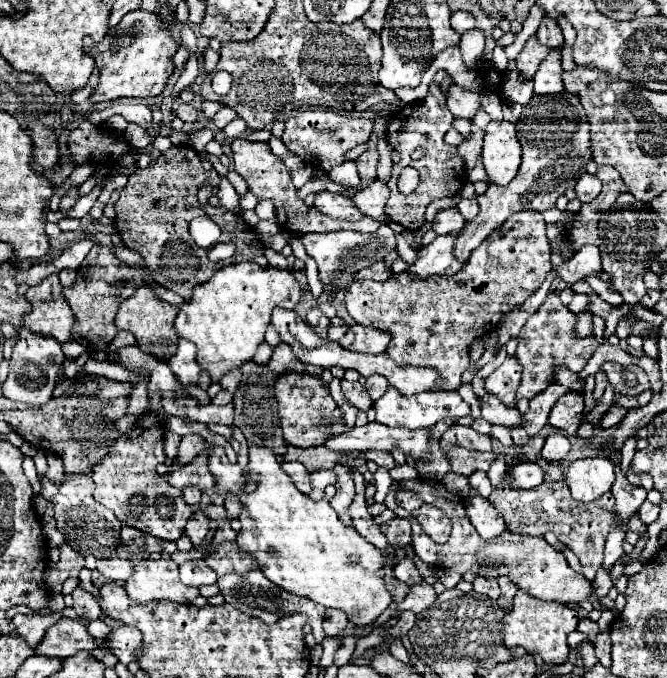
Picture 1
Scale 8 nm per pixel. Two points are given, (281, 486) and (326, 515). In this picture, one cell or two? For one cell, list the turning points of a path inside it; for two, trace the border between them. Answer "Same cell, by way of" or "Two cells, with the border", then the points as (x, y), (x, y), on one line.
Same cell, by way of (301, 504)

